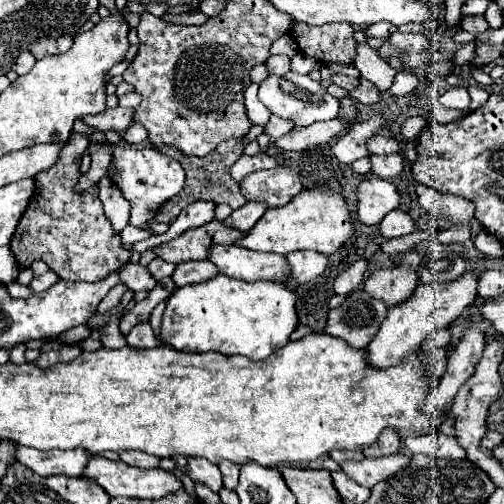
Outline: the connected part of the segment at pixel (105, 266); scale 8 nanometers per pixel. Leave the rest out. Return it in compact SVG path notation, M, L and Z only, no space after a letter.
M71 132L57 162L35 176L35 194L9 244L19 268L29 268L35 260L43 260L63 280L97 282L129 262L129 252L103 212L97 184L85 192L77 192L81 156L89 144L91 138L87 134Z

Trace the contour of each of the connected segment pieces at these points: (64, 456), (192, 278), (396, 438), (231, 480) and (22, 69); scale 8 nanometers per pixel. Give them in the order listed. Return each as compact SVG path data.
M35 448L15 450L15 460L39 476L53 474L79 476L83 472L83 466L87 464L87 458L89 454L83 454L83 450L47 450L47 452Z
M199 260L199 262L185 262L179 264L175 268L175 272L171 274L173 282L177 288L185 286L185 284L193 284L193 282L203 282L207 278L213 278L217 274L215 266L209 260Z
M387 428L387 430L383 430L383 434L379 434L379 438L373 446L363 448L363 454L369 458L379 458L379 456L397 454L399 448L401 448L401 436L393 428Z
M221 462L219 470L223 474L223 484L229 490L235 490L239 484L239 466L235 466L233 462Z
M25 50L25 52L21 52L21 56L15 60L15 64L13 64L13 70L21 76L21 74L27 74L31 68L33 68L33 64L35 64L37 60L33 58L33 54L29 52L29 50Z

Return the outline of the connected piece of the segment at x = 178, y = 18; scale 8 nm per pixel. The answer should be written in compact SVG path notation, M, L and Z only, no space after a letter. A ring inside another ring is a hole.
M187 12L187 14L165 14L163 20L171 24L203 24L207 16L201 12Z

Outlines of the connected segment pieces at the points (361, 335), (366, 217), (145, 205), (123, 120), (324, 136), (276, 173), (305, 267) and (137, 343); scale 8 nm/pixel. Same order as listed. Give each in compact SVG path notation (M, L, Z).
M353 290L339 308L329 310L325 334L345 340L351 348L363 350L377 334L385 314L387 306L383 306L383 302L377 302L365 290Z
M367 178L357 186L357 220L365 226L379 224L385 214L399 206L395 184L383 178Z
M117 146L113 162L111 162L109 168L115 172L113 178L111 178L113 184L121 190L123 198L131 204L129 226L135 226L135 228L141 228L141 230L147 230L147 232L153 232L153 234L163 234L165 230L168 230L169 224L155 222L155 218L157 218L159 208L165 202L169 202L175 194L181 192L181 188L185 184L183 166L175 158L159 152L153 146L145 146L145 148Z
M113 108L113 110L105 110L103 114L95 114L95 116L85 116L83 122L87 126L91 126L93 130L99 132L109 132L109 130L127 130L133 122L133 110L131 108Z
M337 118L327 122L313 122L307 128L293 128L289 134L277 138L275 146L283 152L303 152L329 142L339 132L343 132L343 122Z
M285 166L253 172L245 176L239 182L239 186L241 186L241 194L249 202L263 202L269 208L287 204L293 196L297 196L303 190L299 176Z
M311 250L291 252L285 258L287 258L289 270L291 270L289 280L285 282L285 286L289 286L291 290L299 284L315 280L327 266L327 256L323 256L319 252L311 252Z
M141 322L127 334L127 344L133 348L155 348L161 346L161 340L157 340L149 322Z

